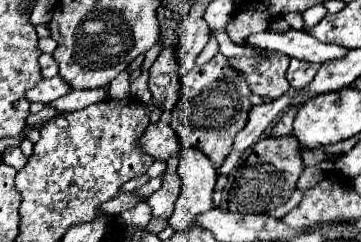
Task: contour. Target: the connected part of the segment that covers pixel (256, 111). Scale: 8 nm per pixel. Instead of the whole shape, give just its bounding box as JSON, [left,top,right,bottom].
[231,88,295,152]

